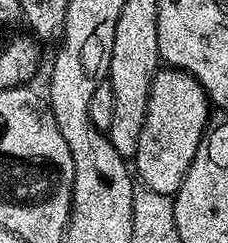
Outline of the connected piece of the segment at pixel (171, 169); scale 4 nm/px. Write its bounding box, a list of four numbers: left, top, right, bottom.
[134,68,210,196]

